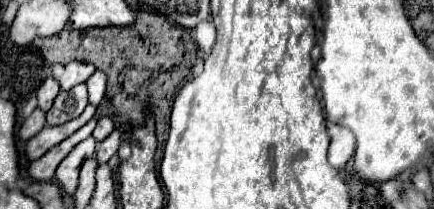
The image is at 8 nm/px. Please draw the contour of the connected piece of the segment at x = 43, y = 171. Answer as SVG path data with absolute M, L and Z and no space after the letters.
M96 119L88 121L84 127L80 127L76 133L72 133L68 139L64 139L62 143L58 143L56 147L52 147L48 153L44 153L40 159L32 161L28 165L28 175L34 179L34 181L52 181L54 179L54 173L56 173L56 167L60 165L60 161L80 143L84 141L86 137L92 135L96 127Z

